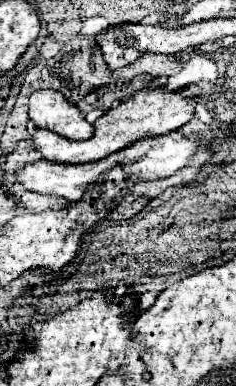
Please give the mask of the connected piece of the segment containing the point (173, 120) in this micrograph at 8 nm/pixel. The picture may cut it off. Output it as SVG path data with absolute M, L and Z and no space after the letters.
M149 86L121 102L117 108L107 110L97 122L95 122L95 134L89 140L67 140L57 136L55 132L35 128L29 134L29 142L35 146L39 154L43 154L45 160L49 162L59 162L59 164L83 164L83 162L95 162L99 158L105 158L113 154L115 150L121 150L123 146L129 146L135 142L135 138L147 136L147 134L165 134L171 130L181 128L187 124L197 106L197 96L189 92L189 88L179 88L179 90L167 90L165 86Z

